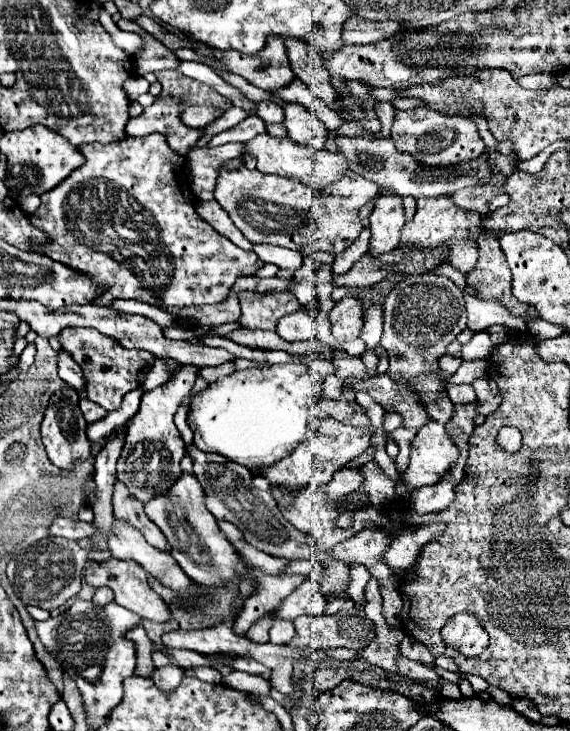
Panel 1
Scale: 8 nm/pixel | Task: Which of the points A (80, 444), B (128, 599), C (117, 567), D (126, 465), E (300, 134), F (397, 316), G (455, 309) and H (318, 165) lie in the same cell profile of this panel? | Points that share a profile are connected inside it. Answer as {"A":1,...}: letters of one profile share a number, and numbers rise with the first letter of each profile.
{"A":1,"B":2,"C":2,"D":3,"E":4,"F":5,"G":5,"H":6}

